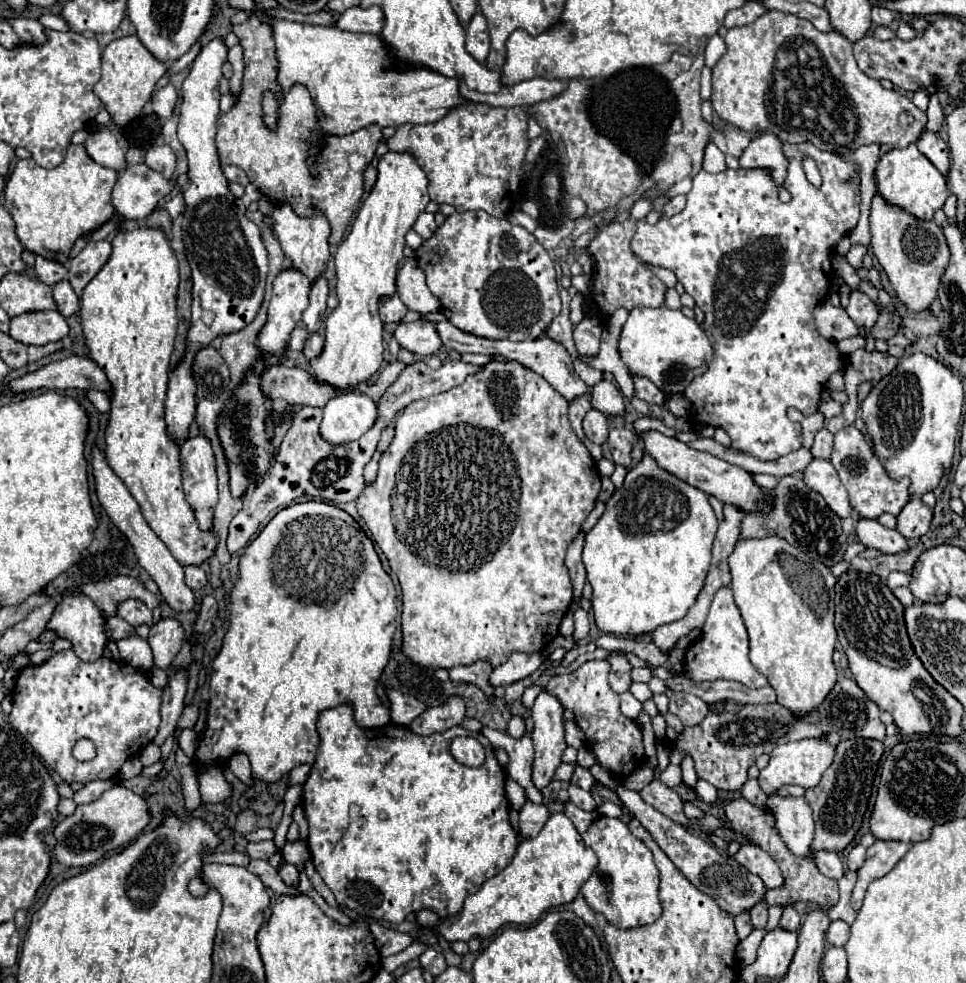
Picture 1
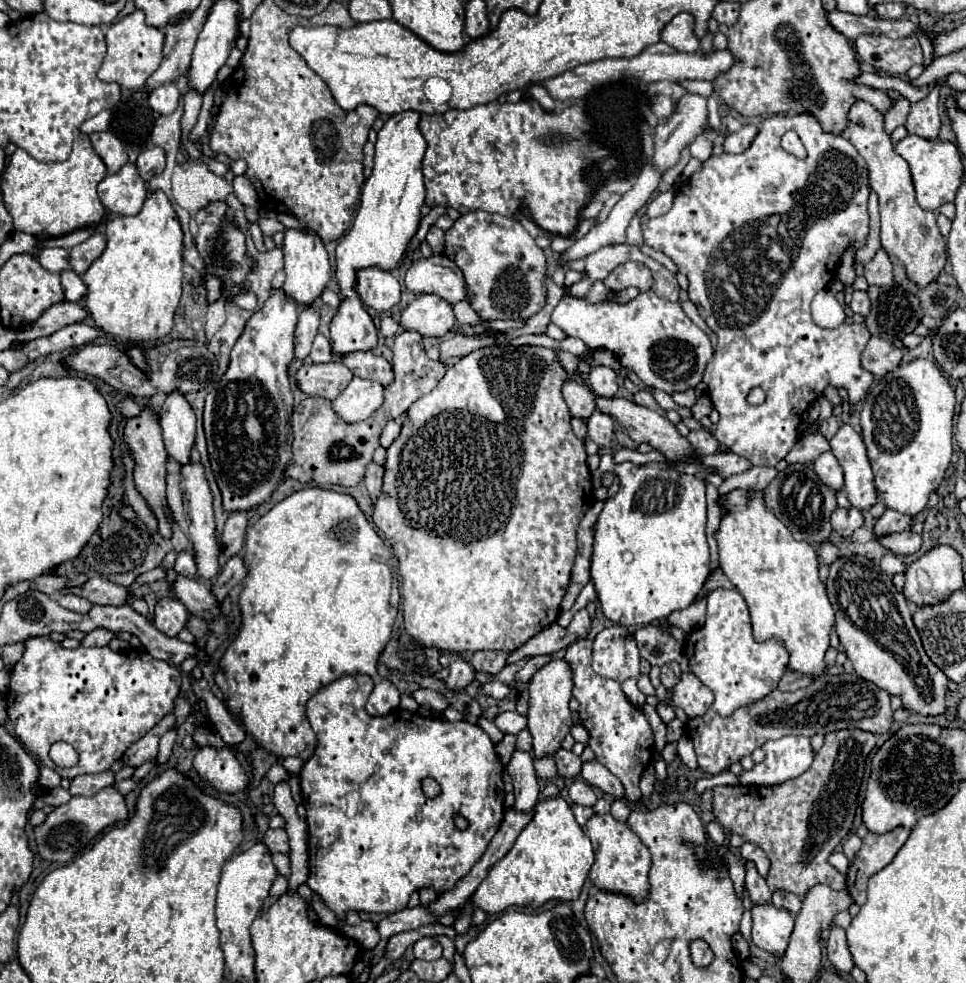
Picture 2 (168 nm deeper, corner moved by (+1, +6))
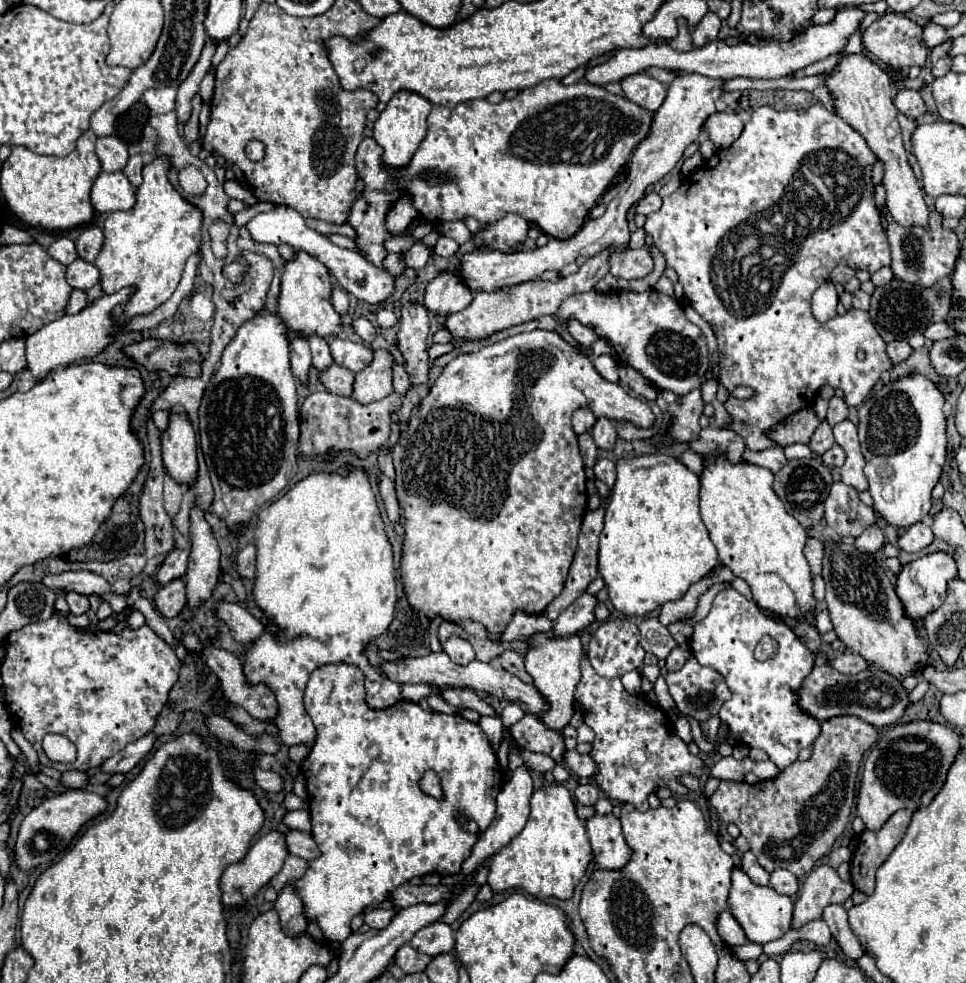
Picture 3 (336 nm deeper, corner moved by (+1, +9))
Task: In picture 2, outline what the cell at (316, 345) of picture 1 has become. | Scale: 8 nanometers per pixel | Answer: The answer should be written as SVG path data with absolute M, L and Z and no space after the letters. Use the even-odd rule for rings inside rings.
M321 333L315 337L315 341L313 341L313 349L311 349L311 361L313 363L329 363L329 361L333 361L335 357L333 357L333 353L331 353L331 343L329 343L329 339L327 337L323 337Z

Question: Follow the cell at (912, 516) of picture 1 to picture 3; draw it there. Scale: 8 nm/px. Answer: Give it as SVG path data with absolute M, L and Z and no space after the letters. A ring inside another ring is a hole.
M871 526L859 538L855 538L855 546L865 554L875 554L883 544L885 544L885 534L879 526Z

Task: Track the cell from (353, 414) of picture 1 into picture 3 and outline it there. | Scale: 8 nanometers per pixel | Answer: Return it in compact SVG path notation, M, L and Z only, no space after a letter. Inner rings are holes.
M373 350L373 360L355 376L351 398L369 404L393 392L393 366L395 358L389 350Z

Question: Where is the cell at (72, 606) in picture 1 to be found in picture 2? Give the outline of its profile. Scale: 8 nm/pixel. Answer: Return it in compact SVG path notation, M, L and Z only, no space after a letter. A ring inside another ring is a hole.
M67 593L59 599L59 605L69 609L69 611L75 611L75 613L89 613L89 609L93 607L91 601L85 601L85 597L77 597L73 593Z

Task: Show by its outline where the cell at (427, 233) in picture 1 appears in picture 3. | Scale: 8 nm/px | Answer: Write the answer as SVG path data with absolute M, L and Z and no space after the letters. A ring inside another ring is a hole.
M441 236L439 242L435 244L437 256L453 256L457 250L459 250L459 244L453 238L447 238L447 236Z

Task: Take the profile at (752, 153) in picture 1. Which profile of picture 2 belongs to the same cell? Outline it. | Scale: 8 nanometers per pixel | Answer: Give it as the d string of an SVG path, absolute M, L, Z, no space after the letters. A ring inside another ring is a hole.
M745 125L741 131L737 133L729 133L725 137L725 151L727 153L743 153L751 143L753 143L753 137L757 137L757 125Z

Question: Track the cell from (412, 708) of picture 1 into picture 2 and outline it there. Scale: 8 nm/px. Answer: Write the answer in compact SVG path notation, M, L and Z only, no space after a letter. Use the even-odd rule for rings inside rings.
M417 689L411 693L411 697L421 705L427 707L431 711L445 711L447 709L447 701L441 693L435 693L431 689Z

